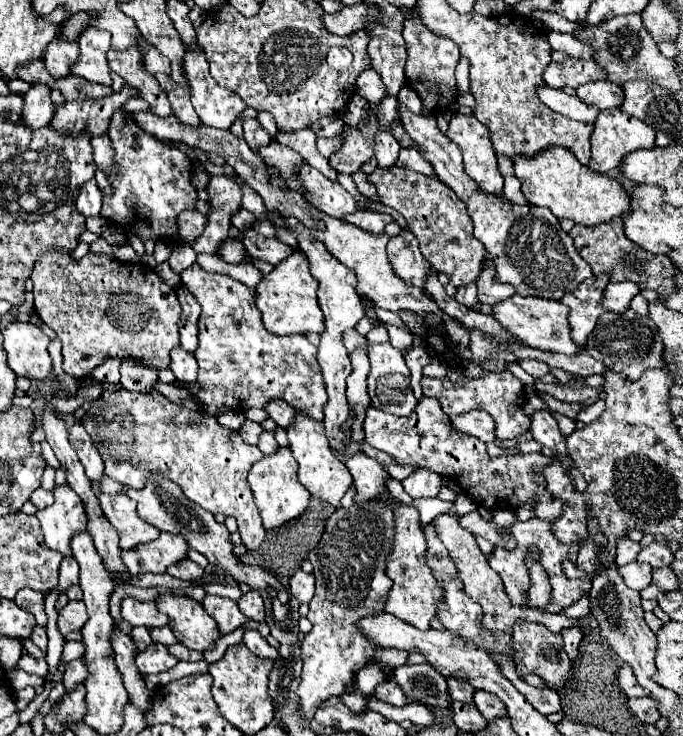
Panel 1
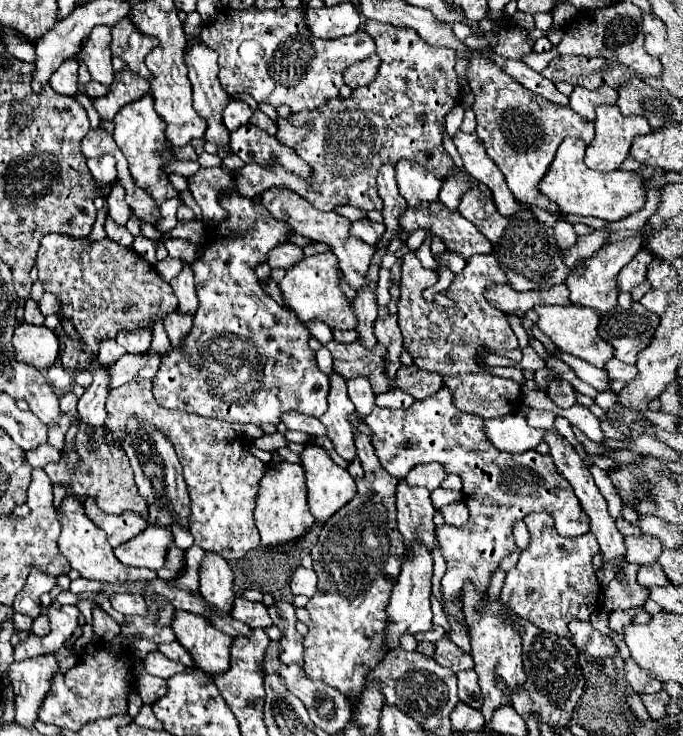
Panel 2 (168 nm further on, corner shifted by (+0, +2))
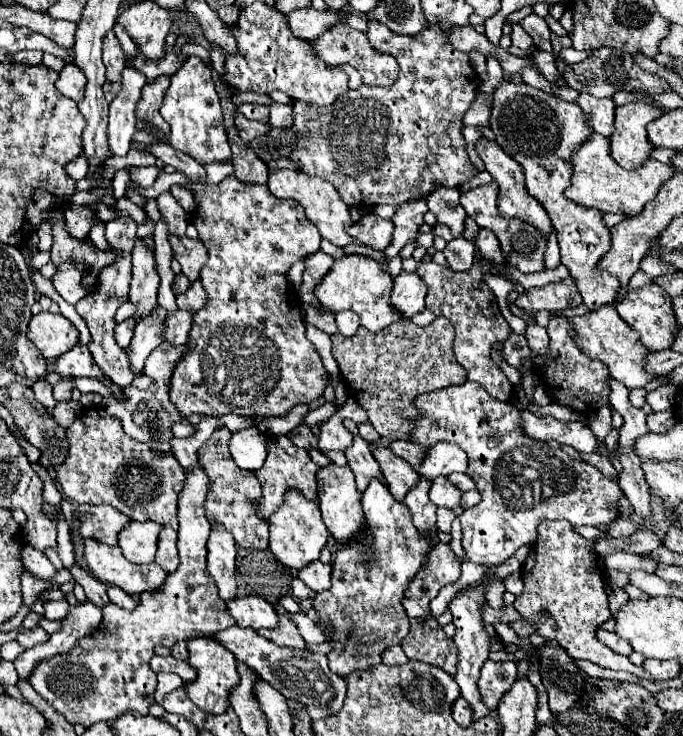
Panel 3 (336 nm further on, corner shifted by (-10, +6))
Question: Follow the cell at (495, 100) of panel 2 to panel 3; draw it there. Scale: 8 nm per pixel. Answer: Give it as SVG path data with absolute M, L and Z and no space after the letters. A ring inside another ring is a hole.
M503 79L493 95L491 129L501 149L525 169L527 191L549 213L557 231L561 263L567 267L571 279L583 295L583 303L591 311L601 305L613 305L621 291L619 279L597 269L597 263L609 251L609 229L605 227L597 209L585 209L563 195L563 191L571 185L571 153L591 135L591 129L587 127L587 115L577 103L567 103L559 97L551 97L539 89L533 89L531 85L513 85L509 79Z

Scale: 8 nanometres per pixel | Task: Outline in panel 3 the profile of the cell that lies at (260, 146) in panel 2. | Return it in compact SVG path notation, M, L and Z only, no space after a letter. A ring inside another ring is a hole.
M239 111L233 113L233 121L235 121L235 127L237 127L237 131L239 131L239 137L241 137L245 143L251 141L251 139L255 139L255 137L259 137L259 135L263 135L263 133L267 133L267 129L269 129L269 125L259 123L259 121L249 121L249 119L243 117Z

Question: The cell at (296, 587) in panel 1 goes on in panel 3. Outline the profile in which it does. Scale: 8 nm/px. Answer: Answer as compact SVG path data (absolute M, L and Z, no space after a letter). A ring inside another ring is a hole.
M313 561L311 565L303 567L297 577L307 585L311 587L315 593L319 591L325 591L331 587L331 565L325 565L321 561Z

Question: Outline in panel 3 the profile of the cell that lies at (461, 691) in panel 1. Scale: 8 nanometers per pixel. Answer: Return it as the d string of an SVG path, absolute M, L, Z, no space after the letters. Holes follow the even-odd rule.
M487 659L483 669L481 669L481 677L479 677L479 691L483 695L483 703L489 709L497 709L503 693L507 693L507 689L511 689L511 685L515 683L517 677L517 665L513 661L491 661Z

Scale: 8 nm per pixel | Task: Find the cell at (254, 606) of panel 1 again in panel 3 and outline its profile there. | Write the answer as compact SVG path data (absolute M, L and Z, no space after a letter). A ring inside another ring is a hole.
M237 597L231 601L225 601L227 605L227 613L231 613L231 617L235 617L235 623L239 627L251 627L251 629L275 629L277 625L277 613L273 609L273 605L269 605L265 599L261 597Z

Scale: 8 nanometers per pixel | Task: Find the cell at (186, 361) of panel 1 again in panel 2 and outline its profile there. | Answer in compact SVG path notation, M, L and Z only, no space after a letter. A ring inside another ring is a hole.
M171 313L165 317L165 331L169 335L171 345L179 345L181 341L185 341L185 333L189 333L191 329L191 315L181 315L181 313Z

